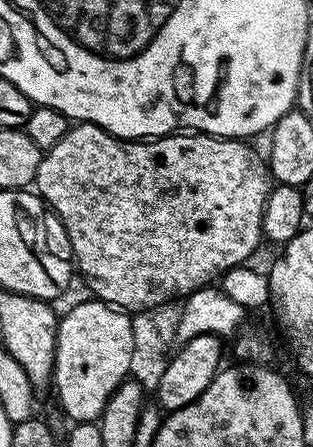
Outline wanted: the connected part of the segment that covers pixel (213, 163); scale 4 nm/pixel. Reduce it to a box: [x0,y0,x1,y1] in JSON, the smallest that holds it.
[34,122,270,313]

